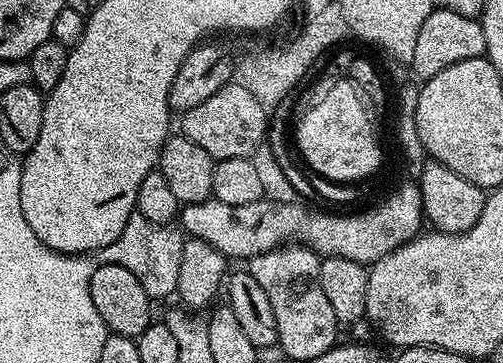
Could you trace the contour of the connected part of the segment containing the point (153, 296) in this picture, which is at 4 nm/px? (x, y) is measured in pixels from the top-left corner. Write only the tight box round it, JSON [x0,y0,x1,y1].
[87,213,185,301]

